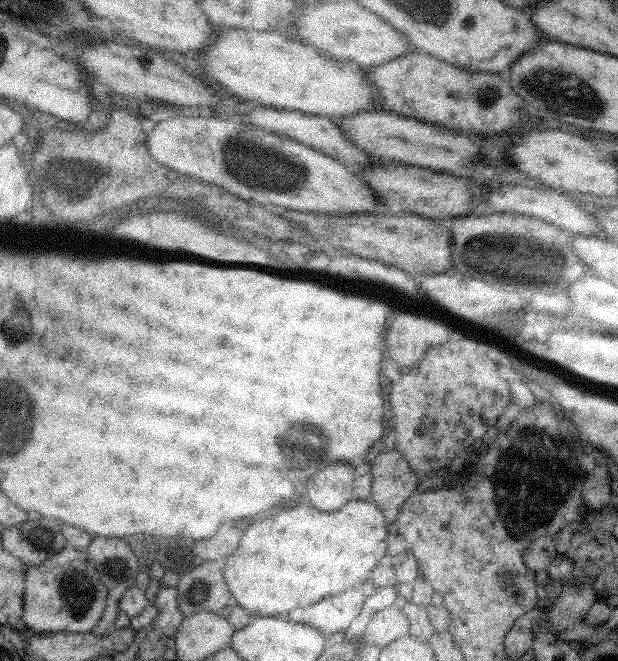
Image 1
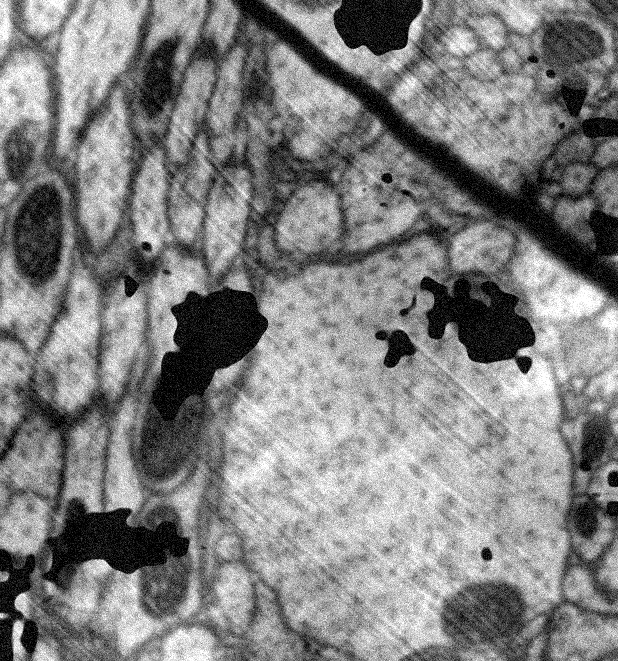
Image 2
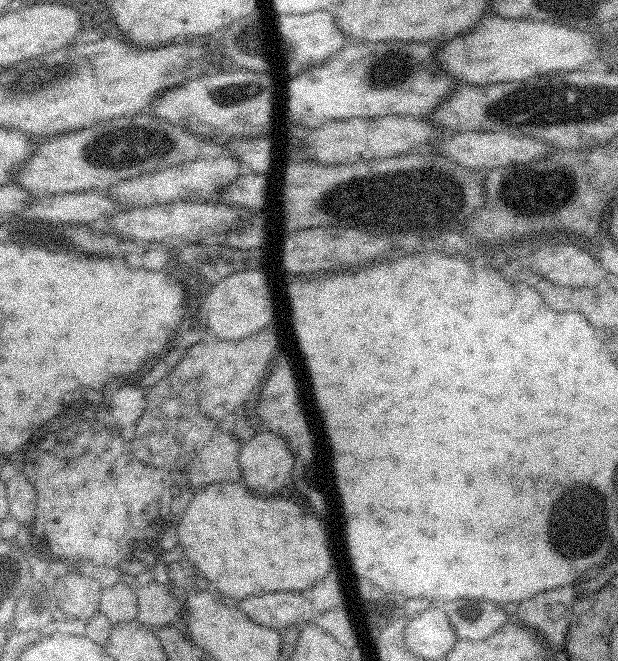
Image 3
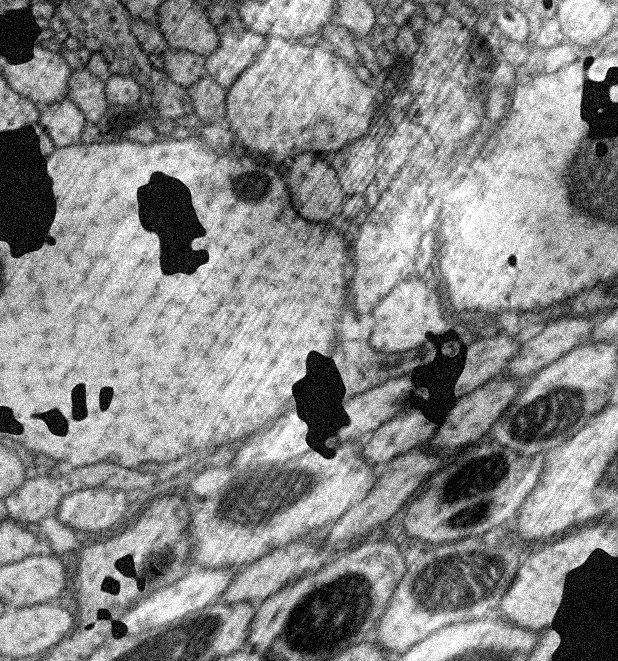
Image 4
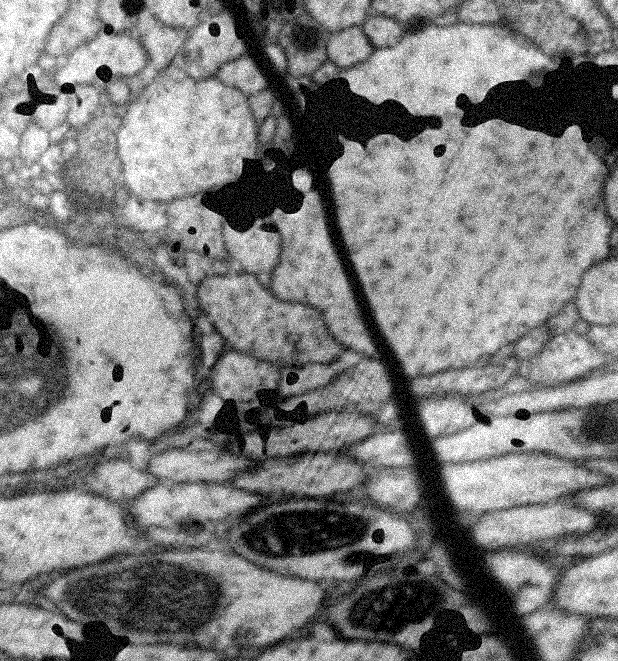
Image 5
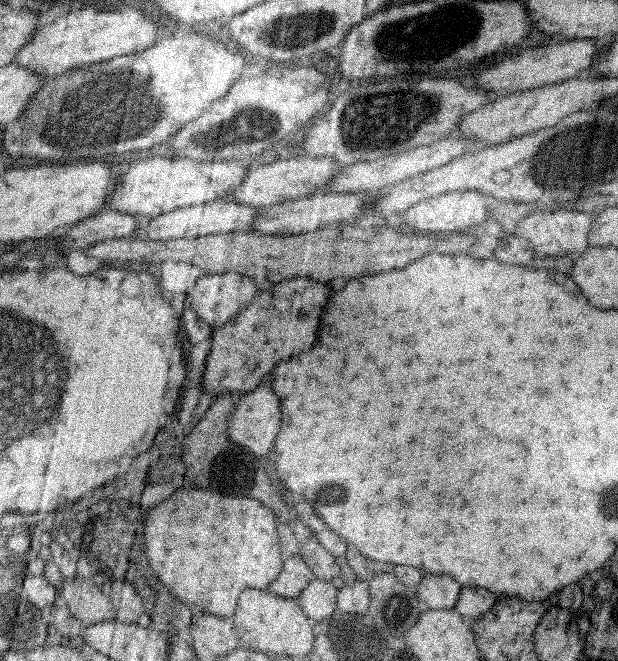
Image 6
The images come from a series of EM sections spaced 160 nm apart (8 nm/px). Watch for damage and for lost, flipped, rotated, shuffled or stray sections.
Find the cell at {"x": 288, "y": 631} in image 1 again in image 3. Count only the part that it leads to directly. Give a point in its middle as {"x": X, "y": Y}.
{"x": 235, "y": 641}

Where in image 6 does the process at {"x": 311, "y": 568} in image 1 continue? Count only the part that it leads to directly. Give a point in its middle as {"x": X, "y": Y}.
{"x": 204, "y": 547}

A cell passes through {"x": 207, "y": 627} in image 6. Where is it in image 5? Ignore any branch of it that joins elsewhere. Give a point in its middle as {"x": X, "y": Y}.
{"x": 164, "y": 43}

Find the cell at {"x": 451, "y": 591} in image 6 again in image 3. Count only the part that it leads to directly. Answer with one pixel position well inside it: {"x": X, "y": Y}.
{"x": 430, "y": 636}

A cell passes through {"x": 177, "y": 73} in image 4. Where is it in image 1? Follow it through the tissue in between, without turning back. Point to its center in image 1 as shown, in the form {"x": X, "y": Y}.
{"x": 201, "y": 635}

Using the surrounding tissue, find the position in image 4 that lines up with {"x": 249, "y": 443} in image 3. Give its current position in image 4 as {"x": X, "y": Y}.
{"x": 331, "y": 188}

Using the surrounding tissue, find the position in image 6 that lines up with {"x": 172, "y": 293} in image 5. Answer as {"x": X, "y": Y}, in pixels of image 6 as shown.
{"x": 168, "y": 403}

